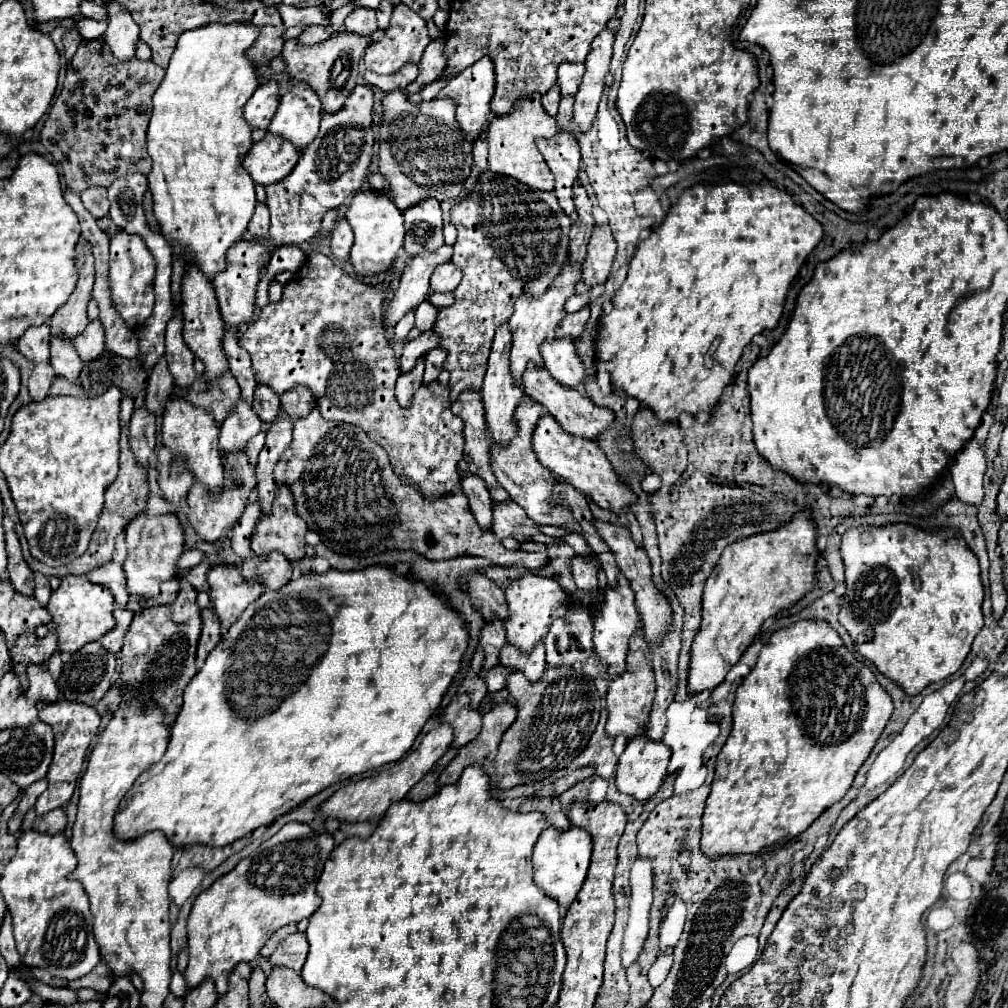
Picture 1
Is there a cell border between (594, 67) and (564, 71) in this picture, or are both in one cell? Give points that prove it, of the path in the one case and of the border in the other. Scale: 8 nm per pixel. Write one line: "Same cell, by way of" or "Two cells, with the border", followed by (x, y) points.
Two cells, with the border (574, 98), (574, 96), (577, 94), (579, 85), (581, 84), (581, 79), (585, 74), (584, 64)

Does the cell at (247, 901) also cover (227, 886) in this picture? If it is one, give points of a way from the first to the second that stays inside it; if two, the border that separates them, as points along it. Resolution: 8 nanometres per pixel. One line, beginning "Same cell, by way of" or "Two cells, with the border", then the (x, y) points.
Same cell, by way of (242, 884)

